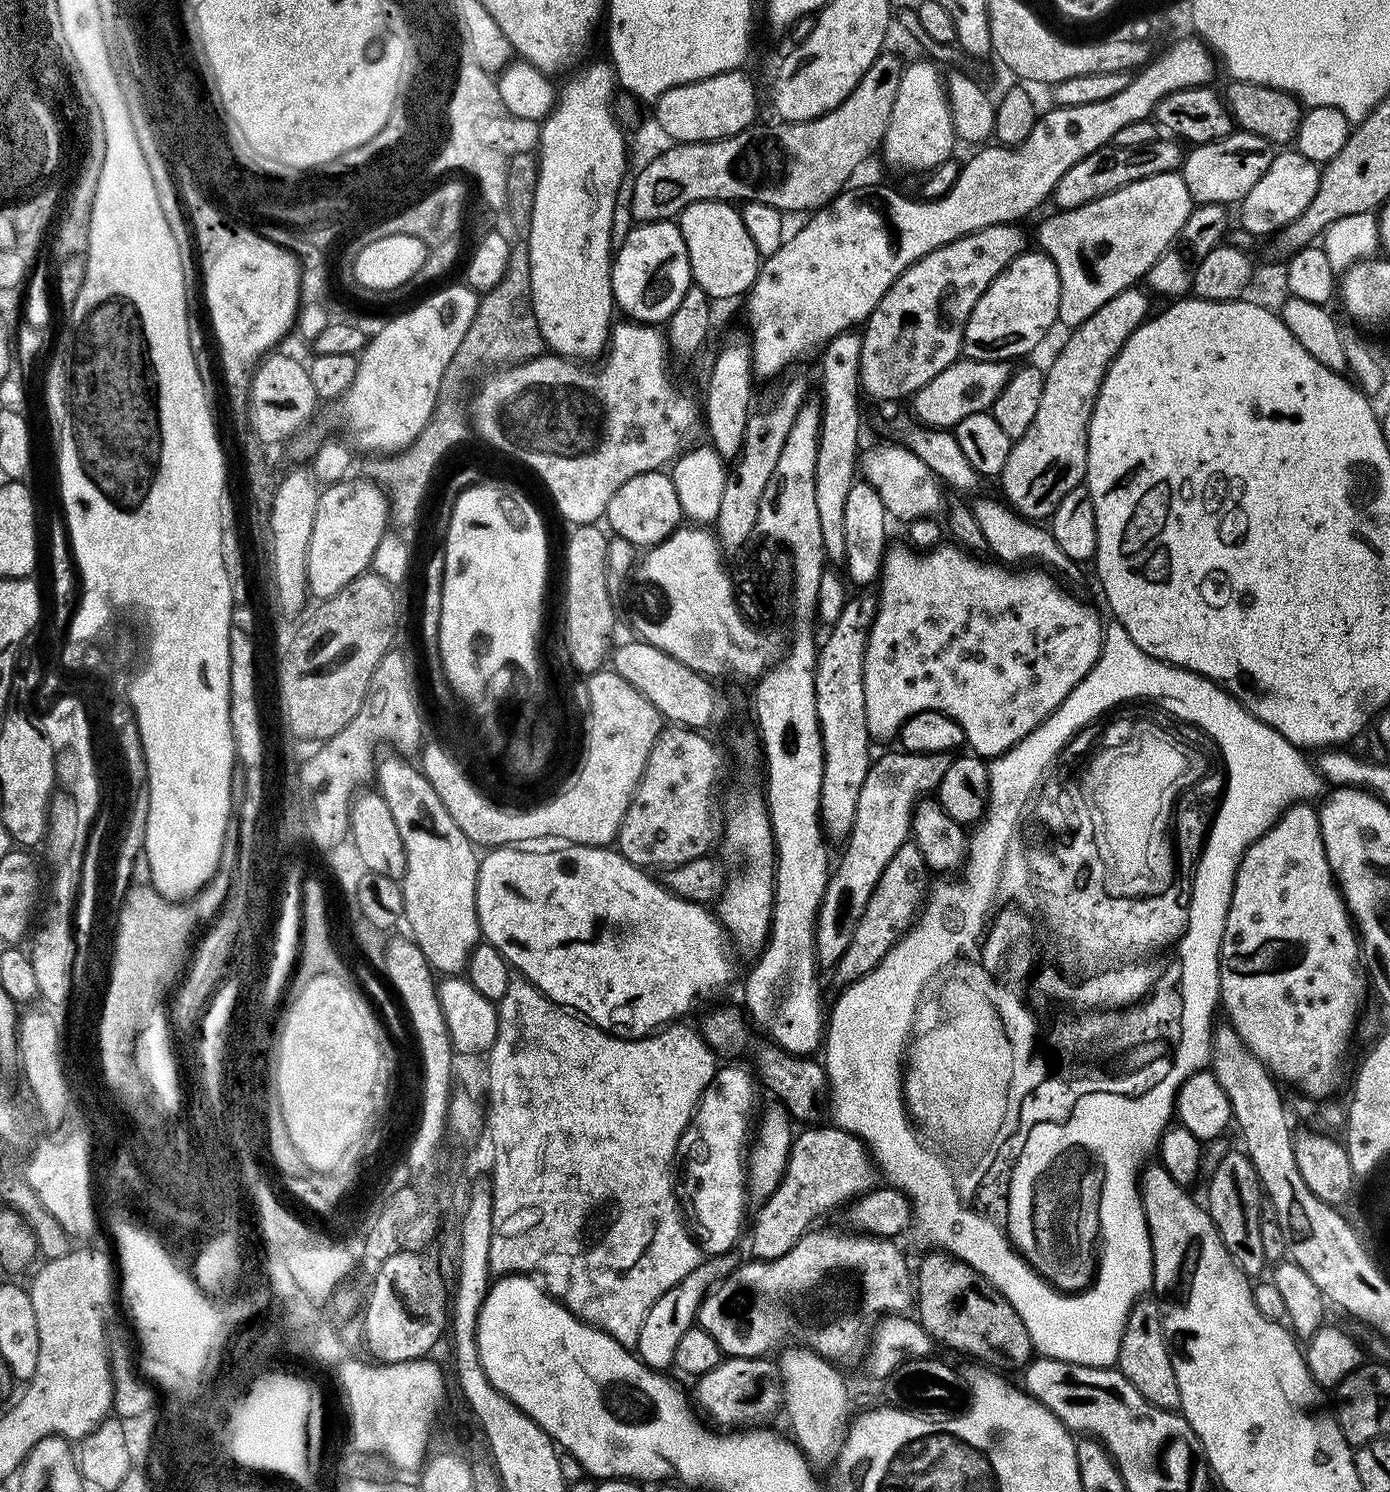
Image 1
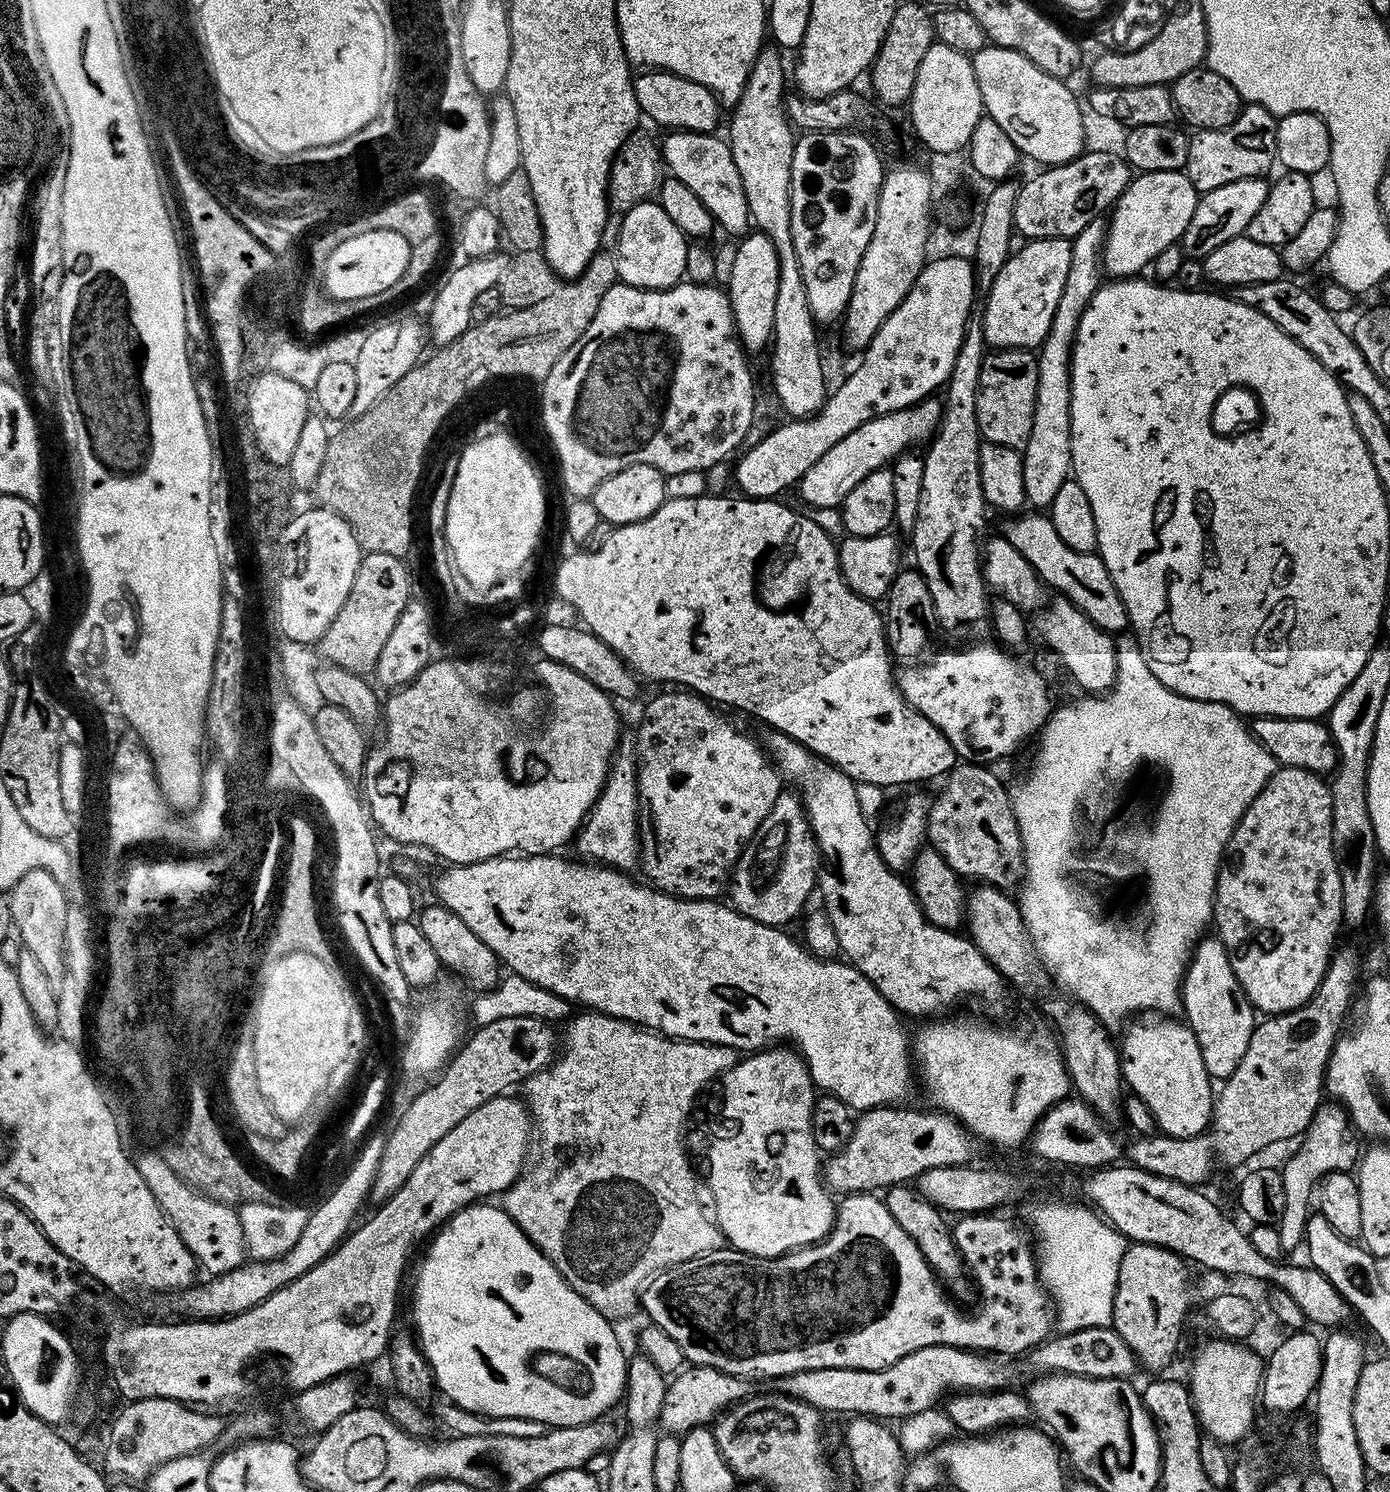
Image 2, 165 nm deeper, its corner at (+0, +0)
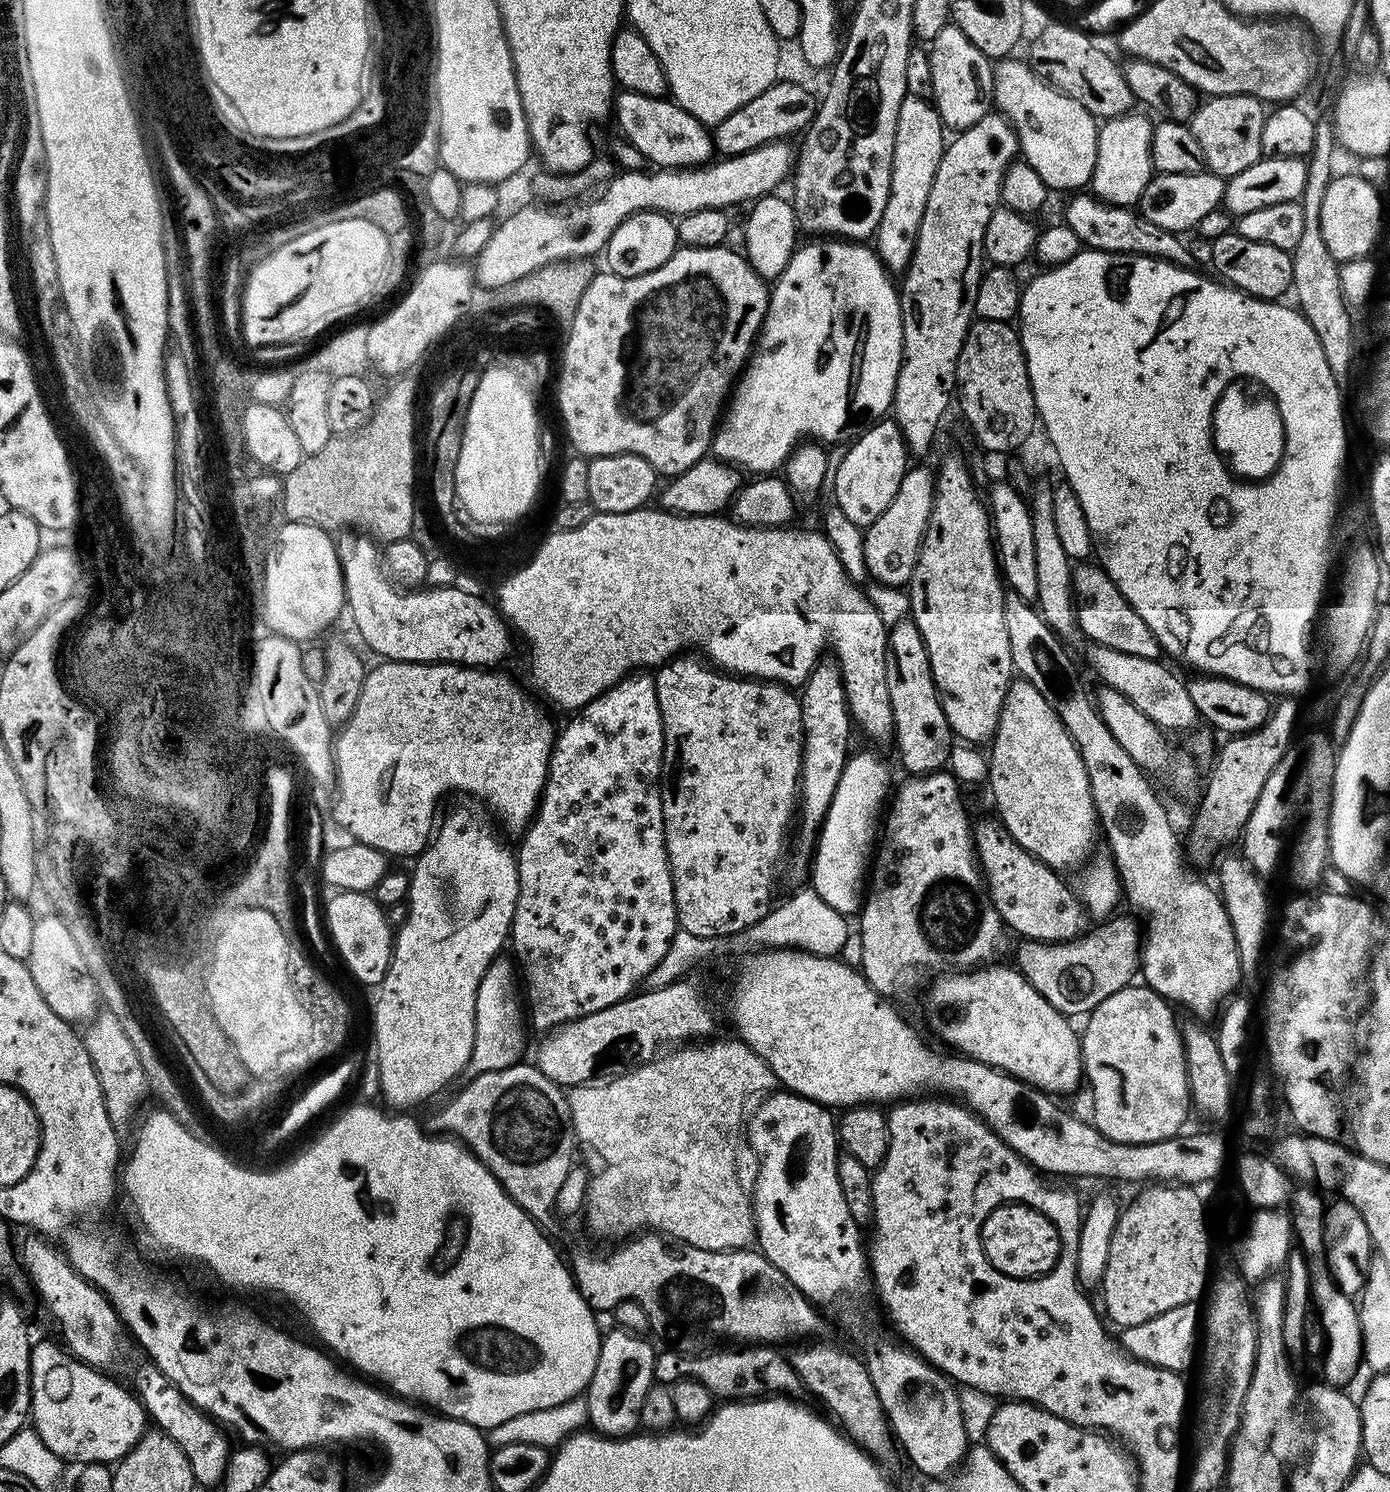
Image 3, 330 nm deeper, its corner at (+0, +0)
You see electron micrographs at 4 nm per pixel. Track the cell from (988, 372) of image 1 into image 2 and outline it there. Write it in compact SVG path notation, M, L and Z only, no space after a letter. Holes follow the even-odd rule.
M929 398L919 400L909 408L876 416L870 422L862 422L862 426L850 430L846 438L834 442L834 446L830 446L830 450L826 450L826 454L822 454L822 458L818 458L818 462L814 462L810 470L806 470L798 485L801 498L812 510L820 507L840 508L850 490L854 490L854 486L858 486L858 482L862 482L866 474L889 467L896 457L915 449L912 448L915 444L923 445L931 441L940 427L941 411L941 401Z

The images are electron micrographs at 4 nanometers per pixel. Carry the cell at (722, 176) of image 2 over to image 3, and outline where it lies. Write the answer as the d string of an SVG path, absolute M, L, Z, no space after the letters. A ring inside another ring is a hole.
M620 90L614 96L614 120L615 116L624 131L623 139L637 147L657 169L698 168L713 159L711 131L671 98Z

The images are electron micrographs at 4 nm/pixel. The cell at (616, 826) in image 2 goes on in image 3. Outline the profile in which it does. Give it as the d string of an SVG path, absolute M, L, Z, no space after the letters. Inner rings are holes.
M629 674L614 686L610 686L610 690L606 690L598 698L591 700L586 707L579 709L569 720L572 721L561 732L559 729L555 737L552 757L548 760L548 777L544 783L544 792L540 795L540 804L536 808L531 824L523 833L524 841L520 844L520 852L518 848L515 853L520 885L510 929L510 948L516 951L514 960L518 965L519 975L522 977L527 1011L529 1013L532 1011L532 1024L540 1031L540 1034L547 1034L558 1025L577 1020L586 1014L606 1010L606 1006L614 1006L620 1000L633 995L650 970L662 962L662 958L670 949L671 939L674 938L678 929L674 882L666 854L666 834L662 814L664 731L662 730L662 714L658 710L655 679L648 674Z

